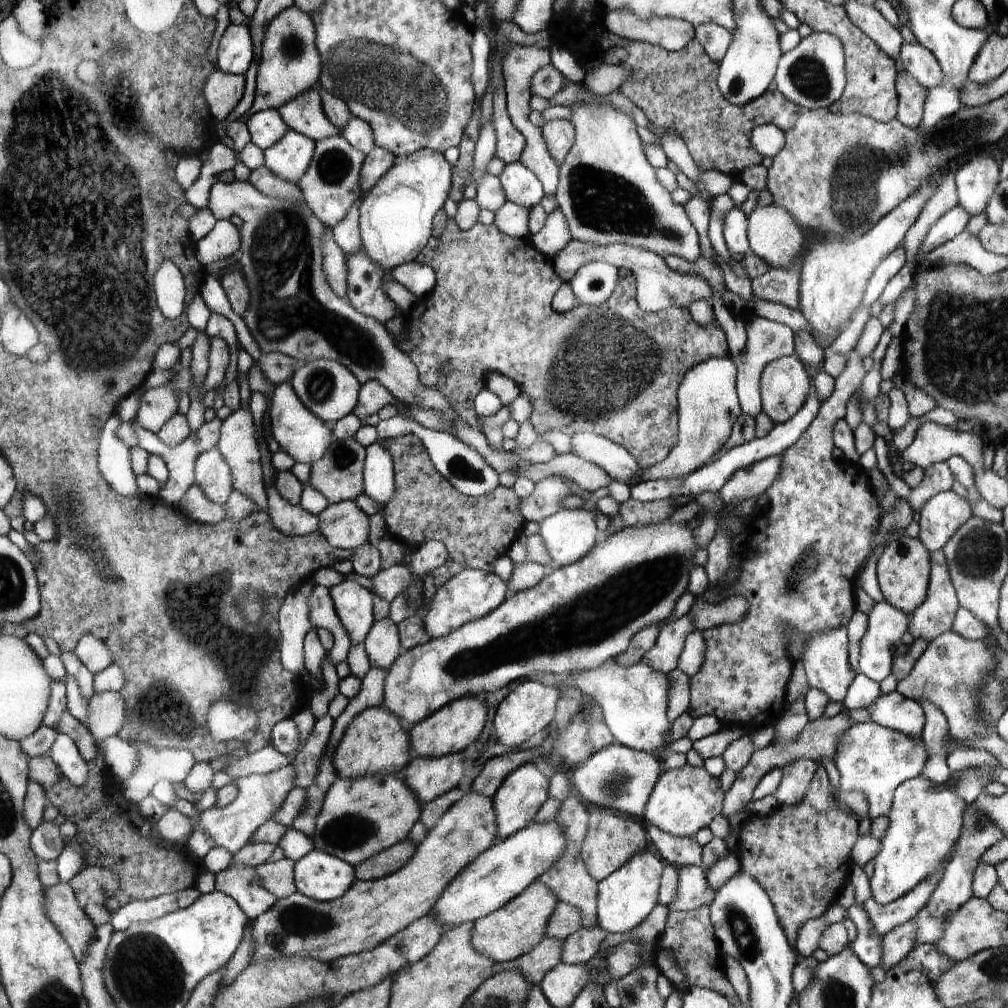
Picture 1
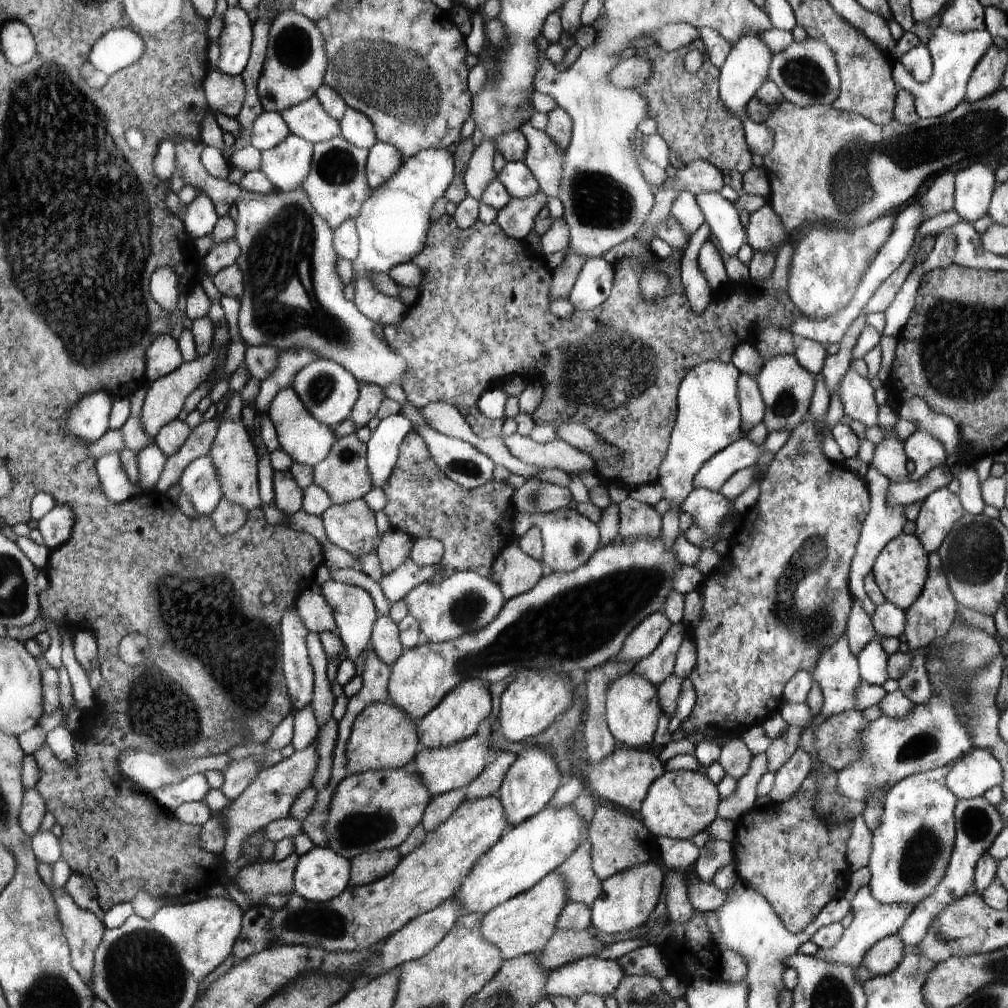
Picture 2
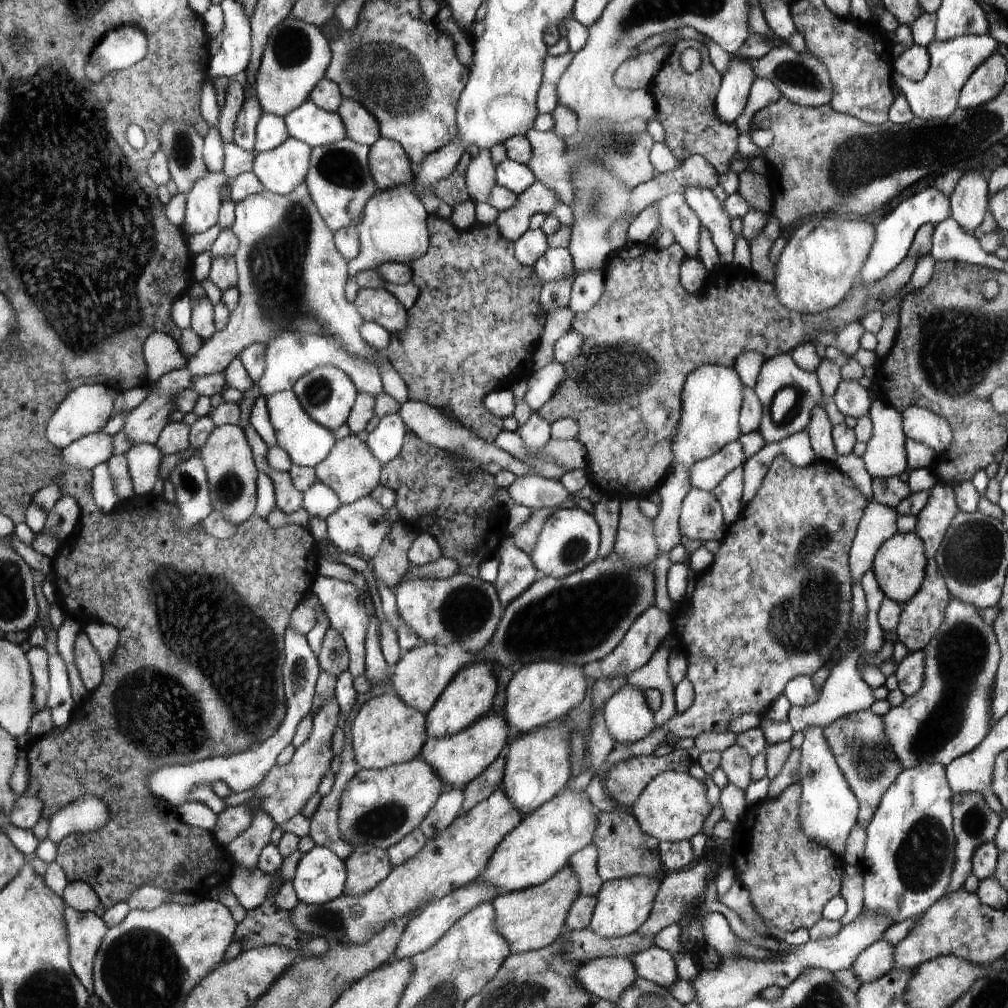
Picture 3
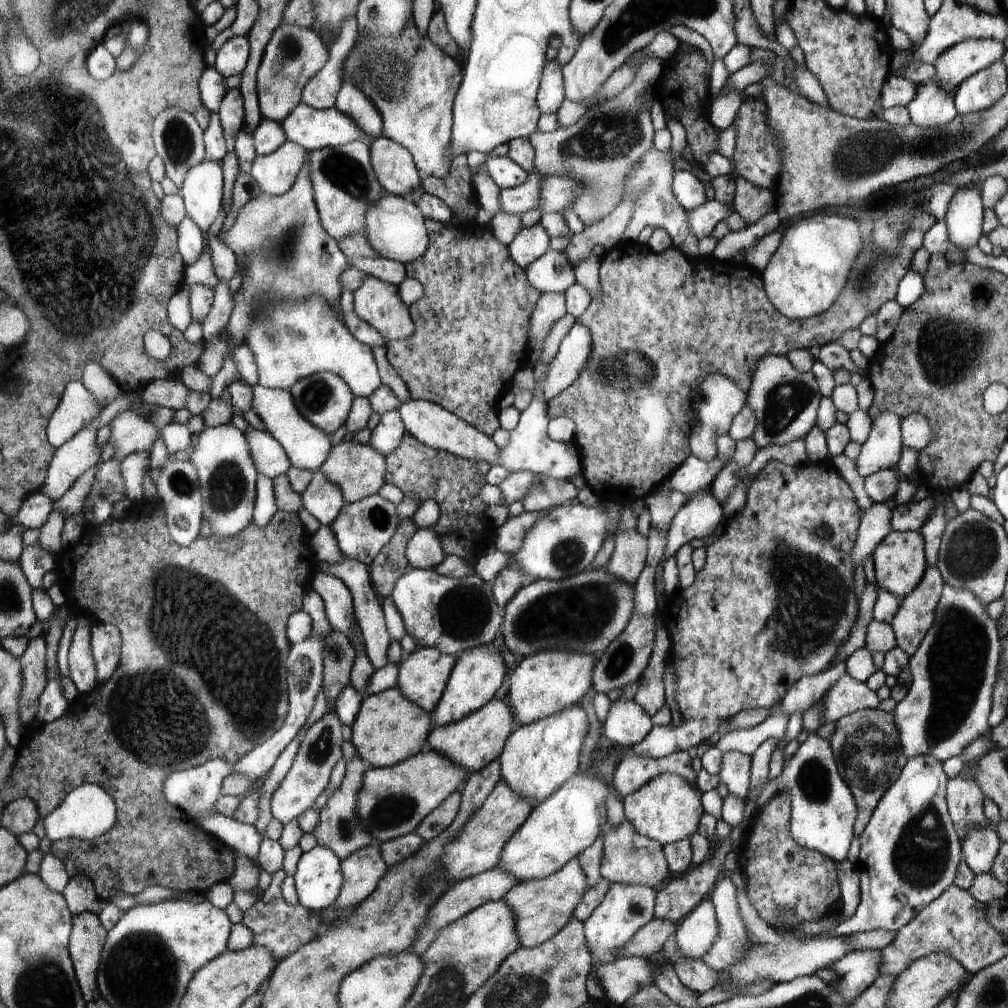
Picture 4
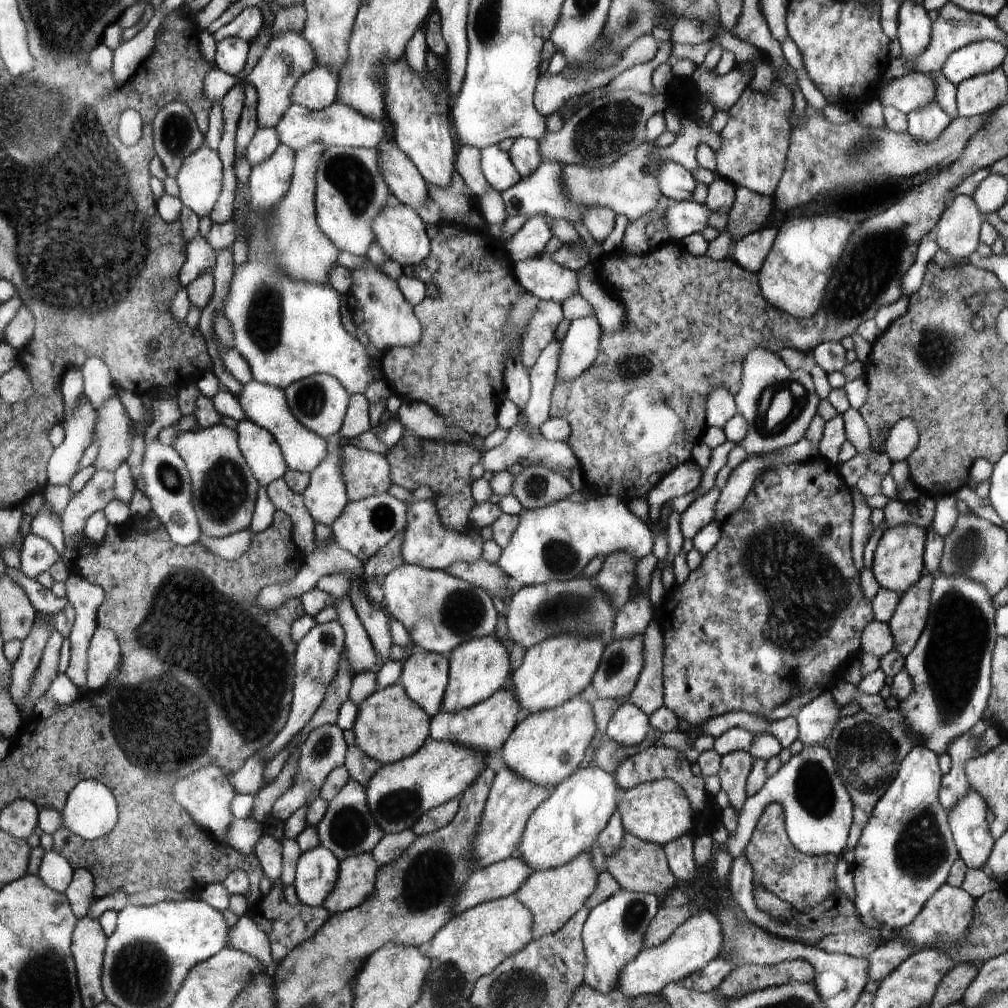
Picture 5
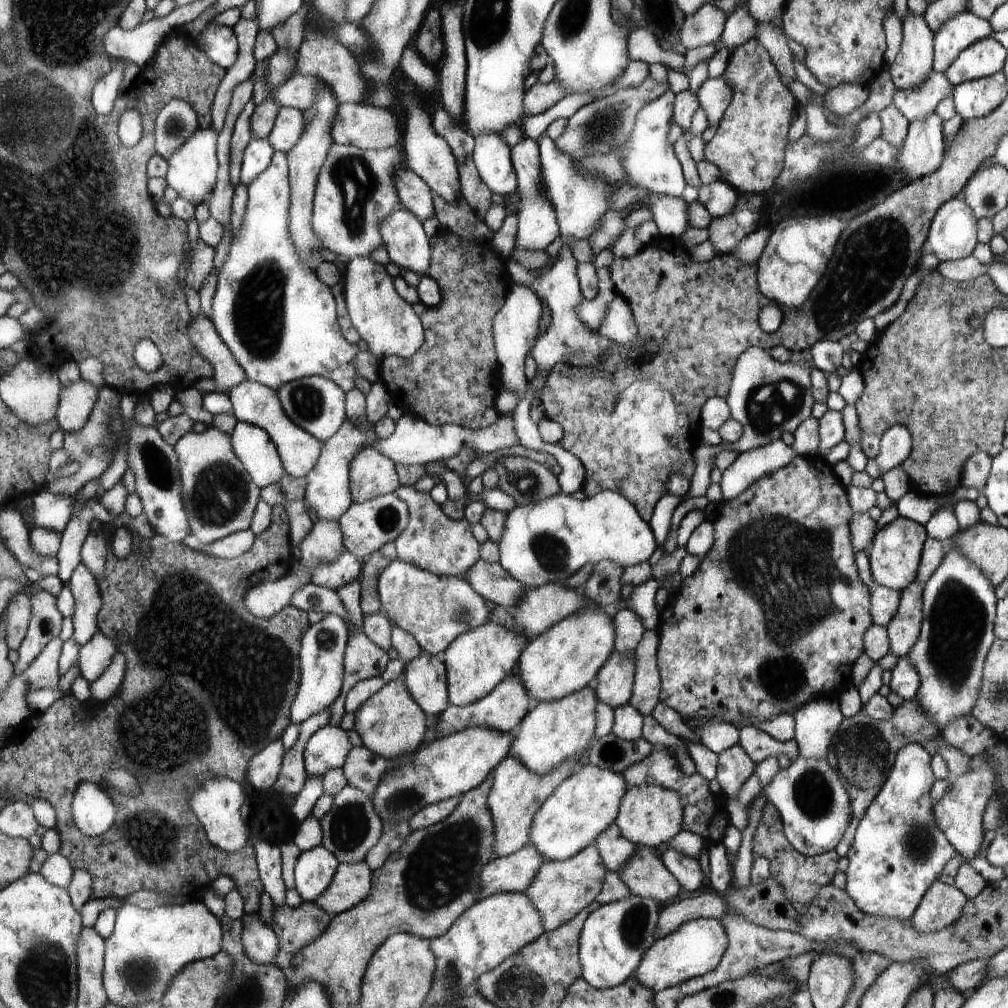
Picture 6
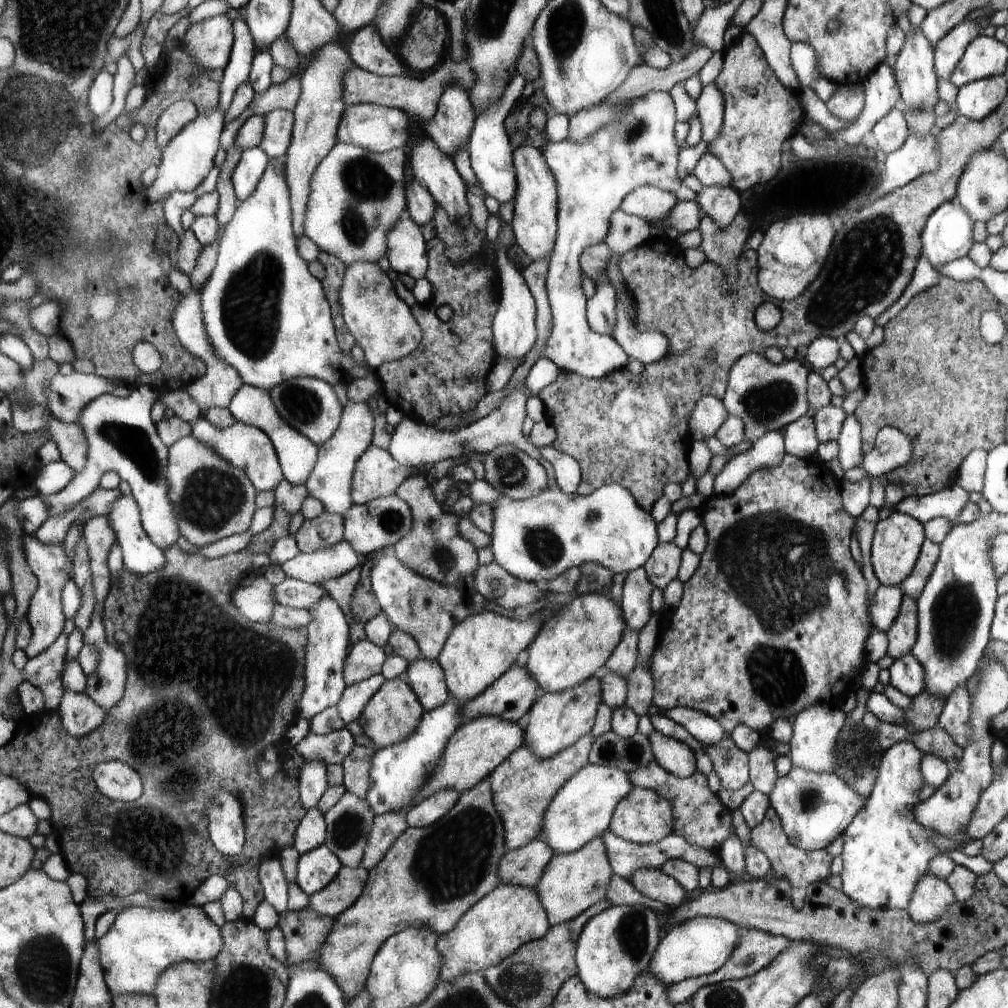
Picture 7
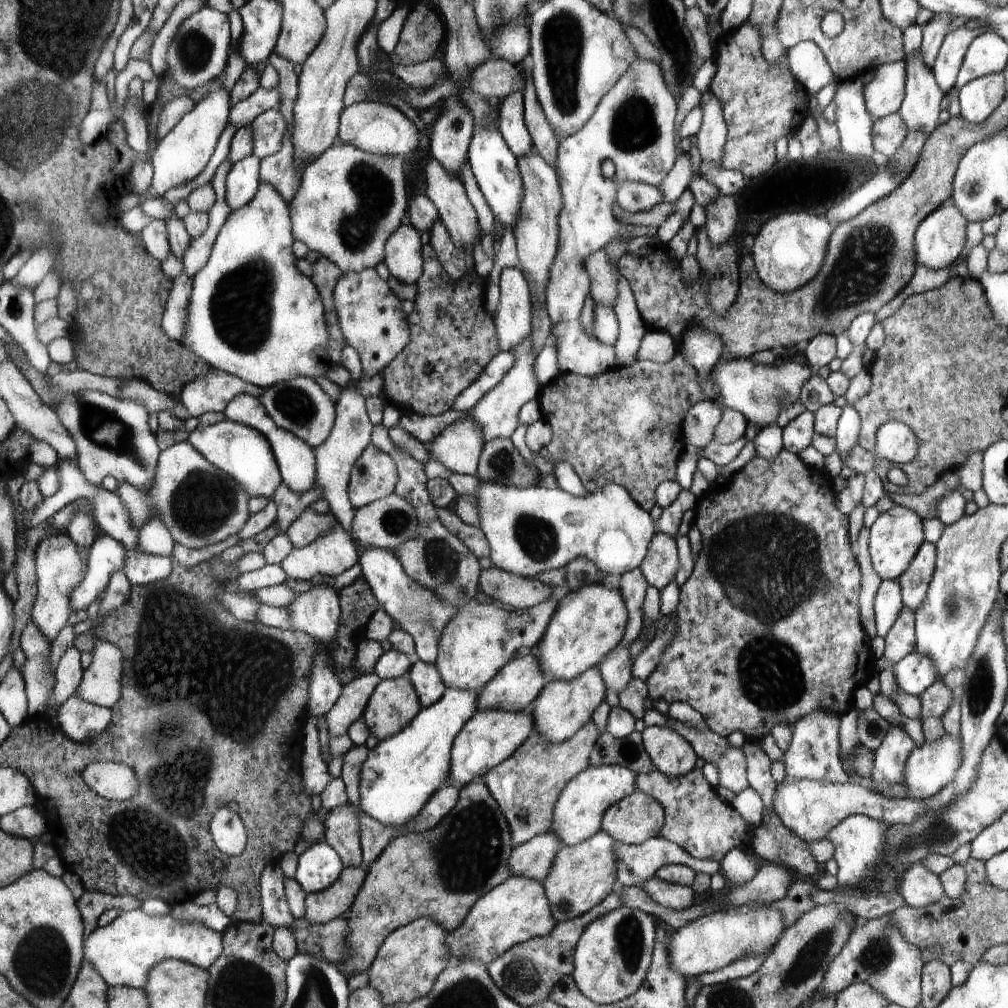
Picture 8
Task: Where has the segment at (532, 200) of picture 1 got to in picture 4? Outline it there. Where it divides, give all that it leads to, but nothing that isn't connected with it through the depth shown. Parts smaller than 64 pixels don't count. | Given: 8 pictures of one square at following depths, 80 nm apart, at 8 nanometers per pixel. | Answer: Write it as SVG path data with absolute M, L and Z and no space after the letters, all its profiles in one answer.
M486 155L484 164L494 184L501 189L517 187L528 180L530 172L524 170L508 155L503 157Z

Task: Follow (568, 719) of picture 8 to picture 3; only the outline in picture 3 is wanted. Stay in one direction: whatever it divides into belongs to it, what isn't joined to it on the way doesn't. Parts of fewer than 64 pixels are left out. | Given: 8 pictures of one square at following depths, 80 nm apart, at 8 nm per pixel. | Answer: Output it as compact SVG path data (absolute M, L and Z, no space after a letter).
M555 723L554 726L542 727L532 733L517 734L515 740L508 744L504 755L507 762L501 789L523 817L534 813L567 788L571 779L568 762L568 732L571 732L571 729L567 723Z

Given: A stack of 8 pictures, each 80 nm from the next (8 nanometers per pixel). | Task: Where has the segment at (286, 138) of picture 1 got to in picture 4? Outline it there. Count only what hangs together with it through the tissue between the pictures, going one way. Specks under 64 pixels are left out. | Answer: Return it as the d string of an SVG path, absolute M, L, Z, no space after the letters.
M287 140L278 150L256 155L249 173L261 187L262 193L288 193L307 161L307 154L308 151L301 144Z

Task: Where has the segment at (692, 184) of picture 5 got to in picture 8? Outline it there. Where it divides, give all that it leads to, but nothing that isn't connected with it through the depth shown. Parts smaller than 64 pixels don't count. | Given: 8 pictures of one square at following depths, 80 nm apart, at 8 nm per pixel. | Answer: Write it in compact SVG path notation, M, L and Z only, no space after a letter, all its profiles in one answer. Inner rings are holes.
M637 56L628 72L620 77L617 84L601 98L596 112L586 121L584 128L572 136L562 138L557 148L556 162L554 162L553 168L560 179L563 198L559 214L560 244L557 258L553 262L550 272L545 304L553 322L553 336L557 337L557 359L562 373L569 372L594 378L618 366L621 361L621 358L617 356L616 347L600 342L594 335L587 333L582 318L580 318L586 296L592 292L586 262L594 252L598 249L604 249L615 238L626 236L652 238L658 232L657 226L636 225L628 228L630 224L618 222L613 208L617 205L617 190L622 183L638 181L659 187L669 176L670 169L676 164L678 155L676 110L679 104L672 91L665 84L662 70L663 68L659 64L641 60ZM607 163L615 168L613 179L606 178L602 172L602 167Z

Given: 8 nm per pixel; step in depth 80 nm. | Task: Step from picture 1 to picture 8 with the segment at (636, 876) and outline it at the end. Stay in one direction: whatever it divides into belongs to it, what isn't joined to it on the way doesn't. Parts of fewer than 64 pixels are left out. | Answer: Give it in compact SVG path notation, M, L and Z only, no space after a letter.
M622 904L612 913L606 913L604 917L597 918L586 928L578 941L575 955L576 968L572 978L577 987L590 1000L598 1004L609 1005L632 996L645 982L649 966L652 964L653 950L656 948L657 925L645 911L634 909Z

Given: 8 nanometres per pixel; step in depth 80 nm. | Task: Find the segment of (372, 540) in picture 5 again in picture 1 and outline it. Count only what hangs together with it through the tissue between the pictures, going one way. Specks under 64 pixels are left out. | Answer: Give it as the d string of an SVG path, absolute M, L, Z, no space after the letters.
M354 501L329 504L317 517L320 534L334 548L354 551L368 540L368 515Z

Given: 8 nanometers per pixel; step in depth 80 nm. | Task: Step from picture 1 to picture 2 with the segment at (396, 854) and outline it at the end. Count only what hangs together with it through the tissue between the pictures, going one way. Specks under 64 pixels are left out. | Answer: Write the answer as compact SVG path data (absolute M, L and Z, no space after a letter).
M398 849L371 850L355 856L352 862L352 876L349 884L353 887L369 885L388 876L400 864L402 854Z

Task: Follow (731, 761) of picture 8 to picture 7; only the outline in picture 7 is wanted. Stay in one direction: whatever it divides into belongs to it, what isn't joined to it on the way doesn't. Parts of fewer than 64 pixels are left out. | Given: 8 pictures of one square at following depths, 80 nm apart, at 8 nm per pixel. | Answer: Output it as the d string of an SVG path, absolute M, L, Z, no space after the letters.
M731 737L724 738L713 747L704 747L718 775L721 790L735 791L742 788L750 778L748 755L736 746Z

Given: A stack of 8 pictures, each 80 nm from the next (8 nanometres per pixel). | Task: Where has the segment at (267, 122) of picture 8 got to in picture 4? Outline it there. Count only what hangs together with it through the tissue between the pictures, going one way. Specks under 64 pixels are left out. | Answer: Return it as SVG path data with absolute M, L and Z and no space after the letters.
M301 102L280 123L287 140L301 144L308 152L326 147L336 148L337 146L345 145L347 142L358 140L372 147L374 140L365 135L365 132L361 130L361 126L358 128L358 122L352 116L346 115L345 112L343 114L335 106L329 109L315 109Z

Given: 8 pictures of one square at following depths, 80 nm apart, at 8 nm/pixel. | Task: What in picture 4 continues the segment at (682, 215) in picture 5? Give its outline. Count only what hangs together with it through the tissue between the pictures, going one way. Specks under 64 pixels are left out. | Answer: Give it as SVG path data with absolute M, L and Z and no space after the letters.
M708 200L702 206L699 206L690 213L690 222L692 234L697 239L703 239L710 236L713 228L720 221L724 221L728 215L735 212L735 206L732 203L727 205L722 201Z

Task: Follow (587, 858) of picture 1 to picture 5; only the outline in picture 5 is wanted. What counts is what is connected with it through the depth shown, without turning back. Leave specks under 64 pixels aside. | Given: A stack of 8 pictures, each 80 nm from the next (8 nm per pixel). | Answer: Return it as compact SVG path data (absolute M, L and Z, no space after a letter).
M631 832L623 834L618 848L605 860L605 870L618 881L622 889L655 894L660 900L666 898L670 888L676 882L675 876L672 876L673 871L670 870L664 847L658 846L658 843L646 842Z

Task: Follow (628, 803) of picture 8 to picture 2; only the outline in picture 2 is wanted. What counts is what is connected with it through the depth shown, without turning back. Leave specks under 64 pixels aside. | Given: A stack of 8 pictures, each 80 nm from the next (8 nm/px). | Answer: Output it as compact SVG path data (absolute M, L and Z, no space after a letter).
M699 771L665 772L650 785L648 796L642 803L640 816L654 834L678 840L696 837L698 832L706 831L712 820L718 816L720 791Z

